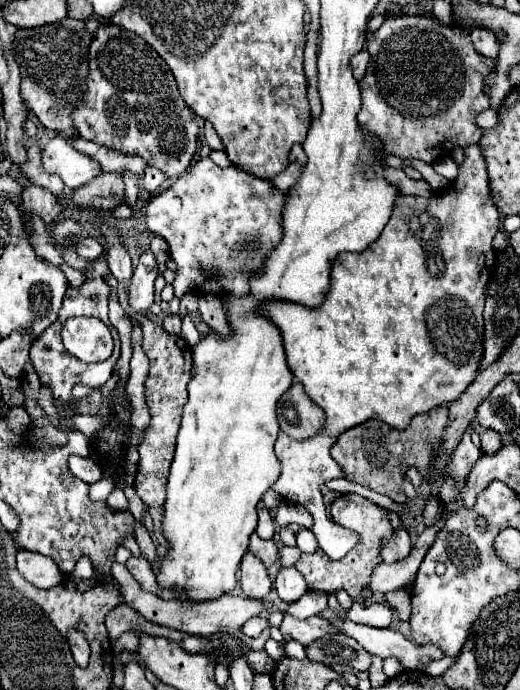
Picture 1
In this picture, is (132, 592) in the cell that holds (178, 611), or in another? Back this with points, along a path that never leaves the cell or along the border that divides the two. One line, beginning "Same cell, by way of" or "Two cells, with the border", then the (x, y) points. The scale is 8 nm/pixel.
Same cell, by way of (154, 604)

